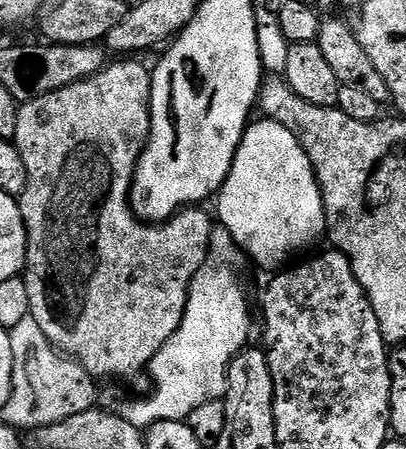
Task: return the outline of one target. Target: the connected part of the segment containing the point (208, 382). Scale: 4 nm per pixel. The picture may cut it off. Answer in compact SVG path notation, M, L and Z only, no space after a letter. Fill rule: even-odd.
M221 225L215 226L210 242L210 252L200 265L200 273L190 283L190 296L180 329L166 342L164 349L148 368L149 378L154 378L154 392L139 403L126 403L120 407L120 414L132 425L147 428L156 421L189 420L192 409L199 405L208 405L208 401L225 400L226 386L230 378L230 363L251 342L250 339L250 303L246 300L246 287L242 284L242 262L244 256L236 245L232 233Z

